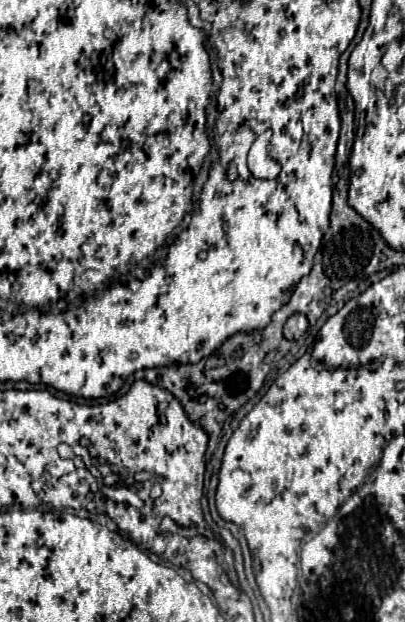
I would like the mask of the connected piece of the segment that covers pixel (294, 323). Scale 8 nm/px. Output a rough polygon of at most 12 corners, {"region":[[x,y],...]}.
{"region":[[293,314],[283,328],[287,340],[299,340],[309,322]]}

